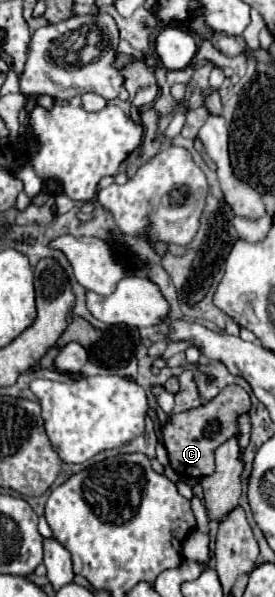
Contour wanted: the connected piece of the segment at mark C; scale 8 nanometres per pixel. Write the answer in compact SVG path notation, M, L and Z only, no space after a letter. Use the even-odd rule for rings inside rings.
M231 384L225 387L217 398L201 404L199 410L185 412L183 422L169 422L163 428L163 444L167 448L171 468L177 474L189 476L189 478L203 478L203 476L209 476L211 472L215 472L215 462L213 462L215 450L225 440L239 434L237 418L241 414L247 414L249 410L251 410L249 394L241 386Z

